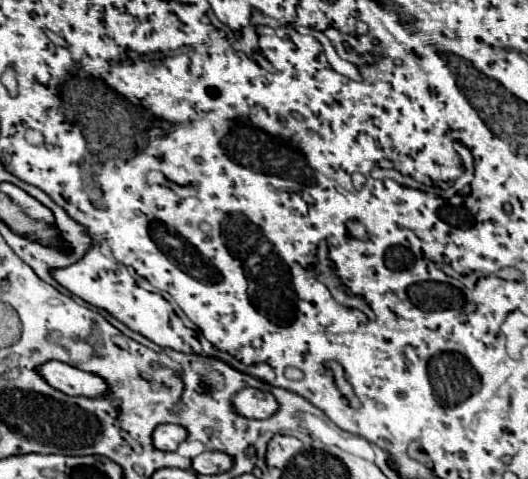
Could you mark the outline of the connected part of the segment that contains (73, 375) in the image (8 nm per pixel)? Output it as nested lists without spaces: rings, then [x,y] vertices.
[[[51,360],[39,368],[39,374],[57,390],[69,394],[69,396],[85,396],[85,398],[99,398],[107,396],[109,384],[93,374],[79,370],[75,366]]]

